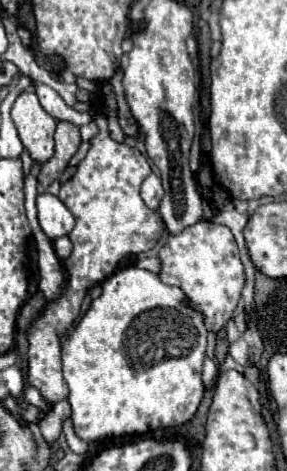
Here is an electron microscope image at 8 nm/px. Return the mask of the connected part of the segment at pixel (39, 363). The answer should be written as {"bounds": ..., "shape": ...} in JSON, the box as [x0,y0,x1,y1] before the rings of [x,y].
{"bounds":[27,126,165,404],"shape":[[[99,126],[99,134],[89,142],[91,148],[87,150],[87,156],[79,162],[75,176],[59,190],[59,200],[75,216],[75,228],[69,232],[73,252],[65,260],[65,268],[69,272],[67,290],[63,292],[63,296],[49,302],[29,328],[27,384],[39,388],[45,400],[51,404],[67,398],[69,394],[61,370],[59,338],[79,316],[79,306],[85,294],[95,284],[103,282],[103,278],[111,276],[117,270],[119,260],[151,250],[165,232],[161,216],[155,210],[147,208],[139,196],[141,182],[151,174],[147,156],[141,154],[137,148],[115,142],[109,136],[107,126]]]}

